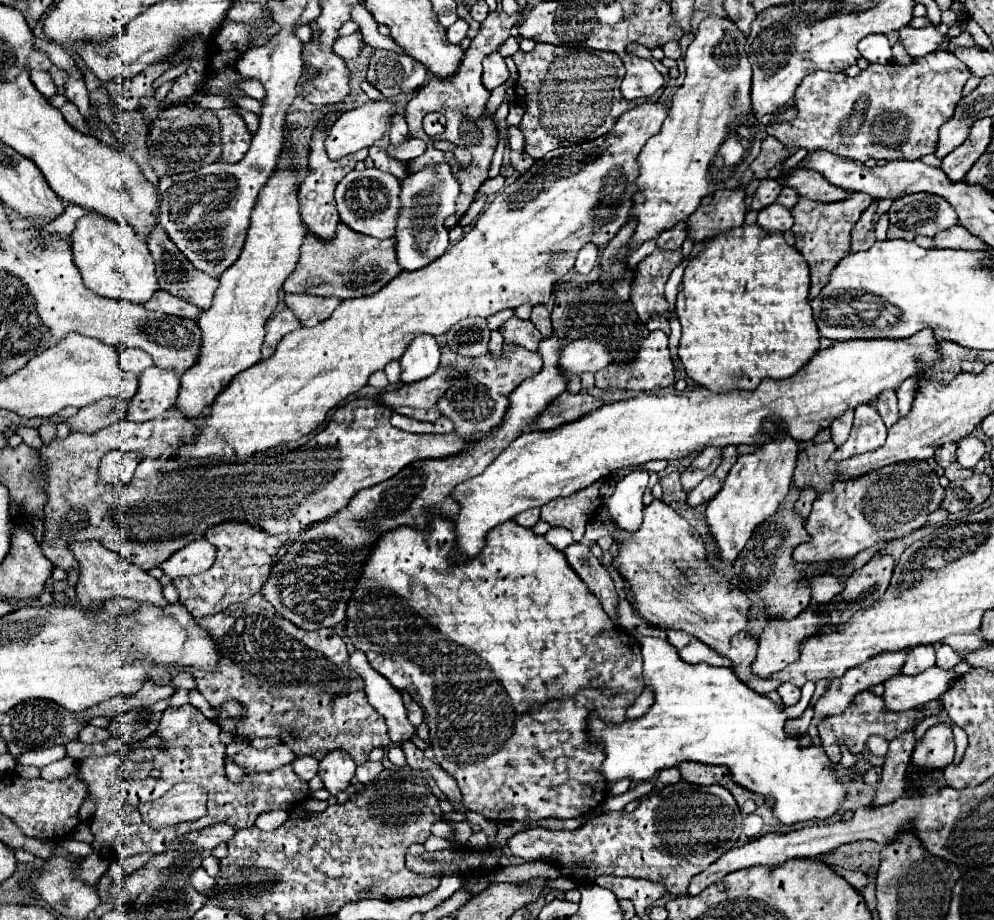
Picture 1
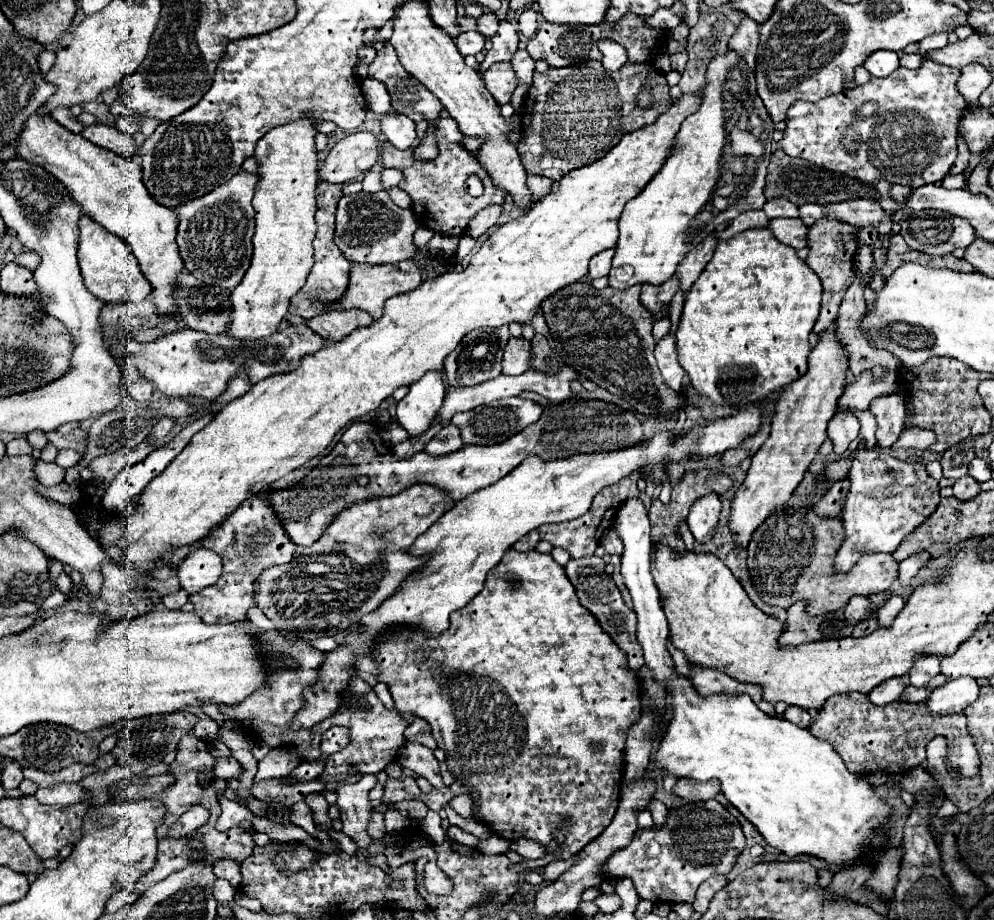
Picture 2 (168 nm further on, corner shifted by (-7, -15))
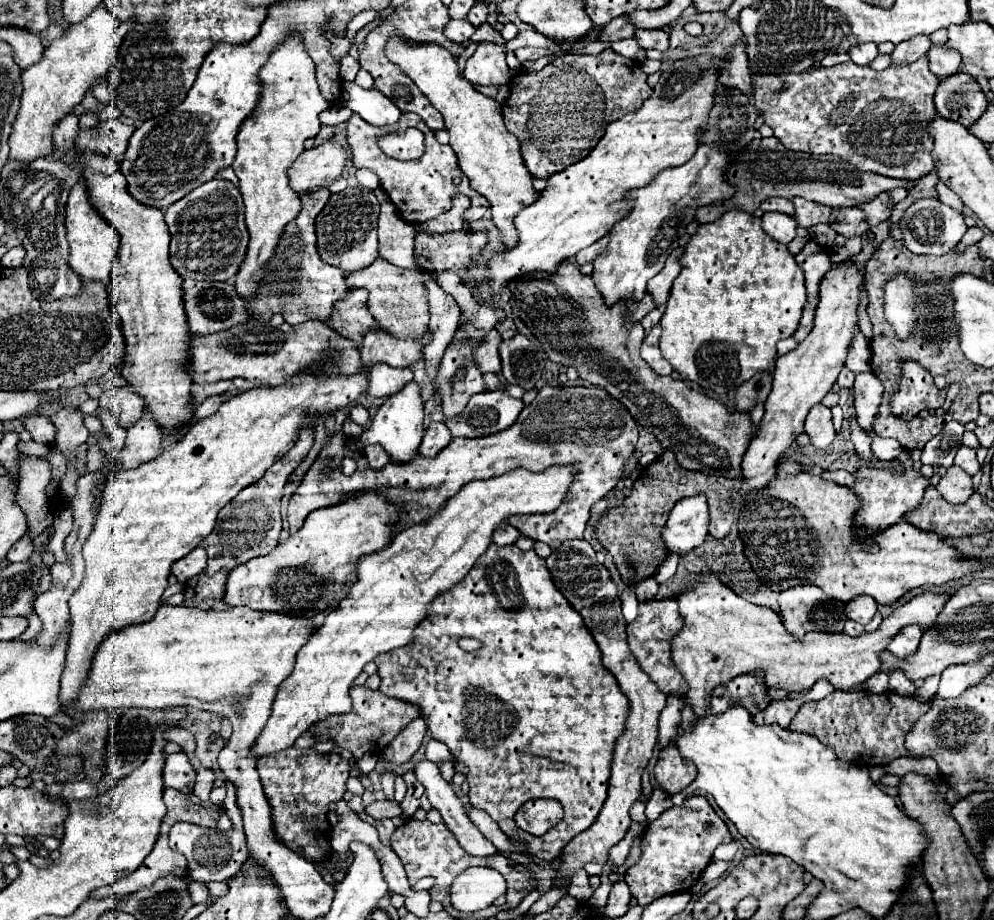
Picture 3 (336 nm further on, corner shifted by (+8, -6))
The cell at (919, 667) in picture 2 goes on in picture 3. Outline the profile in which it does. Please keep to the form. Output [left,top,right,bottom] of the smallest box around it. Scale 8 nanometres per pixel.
[887,625,923,659]

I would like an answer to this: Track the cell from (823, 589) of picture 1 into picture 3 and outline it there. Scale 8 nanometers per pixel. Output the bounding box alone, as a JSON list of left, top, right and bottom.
[845,597,877,625]

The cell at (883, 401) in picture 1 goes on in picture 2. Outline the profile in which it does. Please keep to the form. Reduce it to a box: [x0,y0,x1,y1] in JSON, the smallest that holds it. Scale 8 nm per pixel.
[870,392,904,448]

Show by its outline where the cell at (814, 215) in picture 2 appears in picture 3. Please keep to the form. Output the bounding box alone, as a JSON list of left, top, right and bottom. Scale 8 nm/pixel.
[793,199,831,227]

